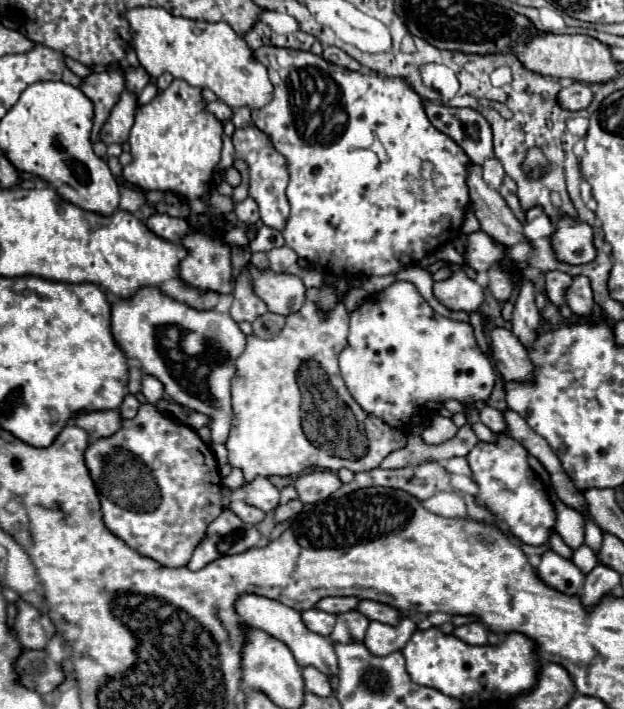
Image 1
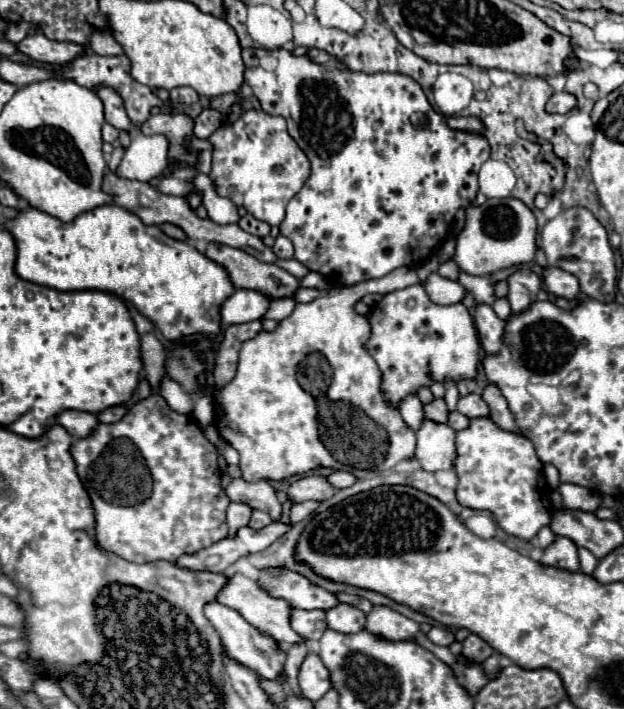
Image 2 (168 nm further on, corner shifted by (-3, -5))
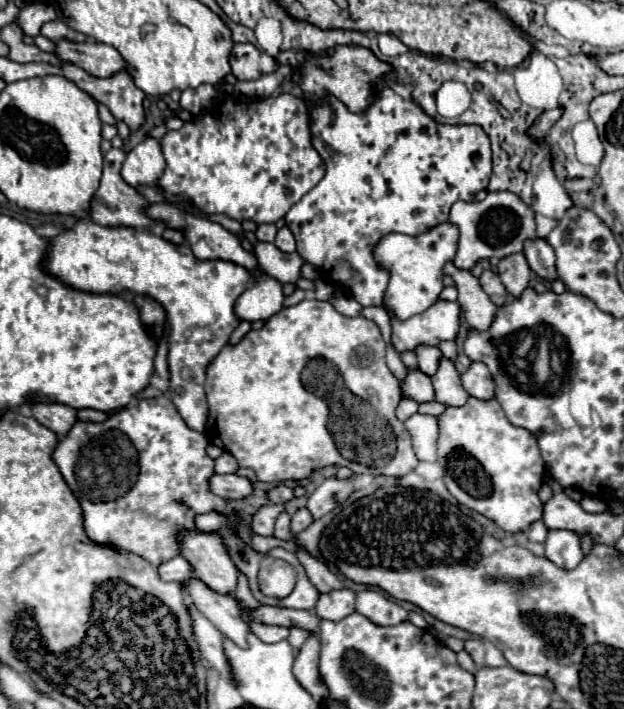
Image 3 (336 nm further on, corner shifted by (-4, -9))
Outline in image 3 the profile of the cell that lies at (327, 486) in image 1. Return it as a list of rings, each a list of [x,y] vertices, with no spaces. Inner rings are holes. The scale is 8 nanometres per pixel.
[[[278,485],[278,487],[274,487],[274,489],[268,491],[268,501],[270,501],[270,503],[286,503],[286,501],[290,501],[292,497],[294,497],[294,493],[292,493],[292,489],[286,487],[286,485]]]

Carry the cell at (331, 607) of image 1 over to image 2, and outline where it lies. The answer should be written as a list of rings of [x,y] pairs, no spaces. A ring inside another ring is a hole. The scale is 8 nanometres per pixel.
[[[293,571],[263,575],[263,579],[259,579],[259,585],[267,589],[273,597],[281,597],[297,609],[327,611],[339,605],[339,599],[333,593],[317,585],[311,585],[303,575],[293,573]]]

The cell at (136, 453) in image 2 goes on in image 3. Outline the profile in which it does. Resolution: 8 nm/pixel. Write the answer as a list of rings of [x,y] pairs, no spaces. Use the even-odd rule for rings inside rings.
[[[160,395],[160,397],[154,397],[154,399],[142,399],[138,405],[134,407],[124,407],[116,413],[112,413],[106,421],[102,423],[82,423],[82,421],[76,421],[72,425],[72,429],[68,431],[68,435],[58,441],[54,453],[52,453],[52,459],[54,463],[58,465],[64,481],[68,483],[68,487],[72,489],[72,493],[76,495],[80,507],[82,507],[82,515],[84,515],[84,531],[86,535],[98,543],[98,545],[112,545],[116,549],[124,549],[124,551],[130,551],[130,553],[136,553],[140,555],[142,559],[150,561],[152,565],[162,565],[166,561],[170,561],[172,557],[180,555],[180,545],[178,545],[178,531],[180,529],[194,529],[194,515],[198,513],[208,513],[208,511],[224,511],[226,509],[226,501],[222,497],[216,497],[210,487],[208,487],[208,479],[212,477],[214,473],[214,461],[206,455],[206,445],[208,445],[208,439],[190,429],[184,419],[180,417],[180,413],[176,411],[176,407],[172,405],[170,397],[168,395]]]

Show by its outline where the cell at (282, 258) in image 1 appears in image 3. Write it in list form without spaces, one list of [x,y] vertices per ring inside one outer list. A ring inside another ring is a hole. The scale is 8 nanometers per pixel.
[[[286,225],[278,229],[274,245],[276,245],[278,249],[282,249],[284,253],[292,253],[292,251],[296,249],[296,243],[294,243],[294,237],[292,237],[292,231],[290,231]]]

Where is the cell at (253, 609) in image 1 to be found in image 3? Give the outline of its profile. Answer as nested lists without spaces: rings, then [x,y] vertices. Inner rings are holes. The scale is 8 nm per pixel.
[[[180,531],[180,555],[192,565],[192,573],[210,589],[224,595],[236,591],[234,563],[218,535]]]

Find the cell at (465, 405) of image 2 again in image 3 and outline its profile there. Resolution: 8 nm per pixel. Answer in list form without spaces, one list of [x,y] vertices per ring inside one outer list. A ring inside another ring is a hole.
[[[442,357],[436,377],[432,377],[432,385],[436,391],[436,401],[444,403],[444,405],[464,405],[468,399],[468,393],[464,391],[462,383],[460,383],[460,375],[456,371],[454,361]]]

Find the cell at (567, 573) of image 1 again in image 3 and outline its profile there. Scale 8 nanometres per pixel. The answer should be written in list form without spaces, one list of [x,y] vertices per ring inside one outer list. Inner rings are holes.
[[[550,529],[544,545],[546,557],[562,569],[574,569],[584,559],[584,553],[580,549],[580,535],[574,531]]]

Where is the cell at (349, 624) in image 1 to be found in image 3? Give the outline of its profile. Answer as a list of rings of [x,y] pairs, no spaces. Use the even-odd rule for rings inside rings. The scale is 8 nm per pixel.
[[[334,589],[332,593],[322,593],[316,603],[316,613],[322,619],[340,621],[354,613],[356,595],[352,589]]]

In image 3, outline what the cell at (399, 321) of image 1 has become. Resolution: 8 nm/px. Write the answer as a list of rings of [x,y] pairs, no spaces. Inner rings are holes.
[[[438,301],[422,315],[414,315],[408,321],[392,319],[392,345],[396,351],[414,349],[420,343],[438,345],[444,339],[456,339],[460,329],[460,305]]]

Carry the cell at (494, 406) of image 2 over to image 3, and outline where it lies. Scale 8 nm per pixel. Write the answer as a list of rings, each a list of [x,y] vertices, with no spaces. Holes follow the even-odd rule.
[[[472,361],[470,367],[460,375],[464,389],[478,399],[494,399],[494,381],[488,367],[480,361]]]

